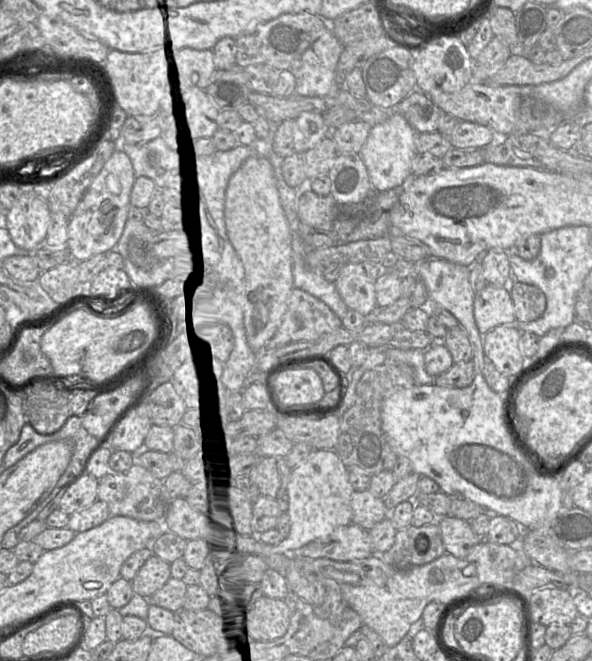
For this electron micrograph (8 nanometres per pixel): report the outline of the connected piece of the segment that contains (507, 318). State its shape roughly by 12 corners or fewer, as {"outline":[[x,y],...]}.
{"outline":[[488,284],[476,292],[481,334],[515,324],[509,288]]}

